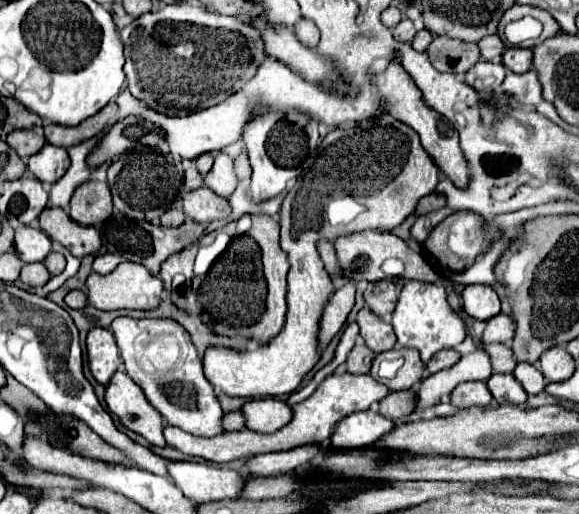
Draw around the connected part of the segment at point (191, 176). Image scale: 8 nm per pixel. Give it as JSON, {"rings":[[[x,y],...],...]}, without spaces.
{"rings":[[[191,166],[191,168],[185,172],[185,186],[187,186],[189,190],[195,190],[195,188],[199,188],[201,184],[203,184],[203,176],[197,172],[195,166]]]}

